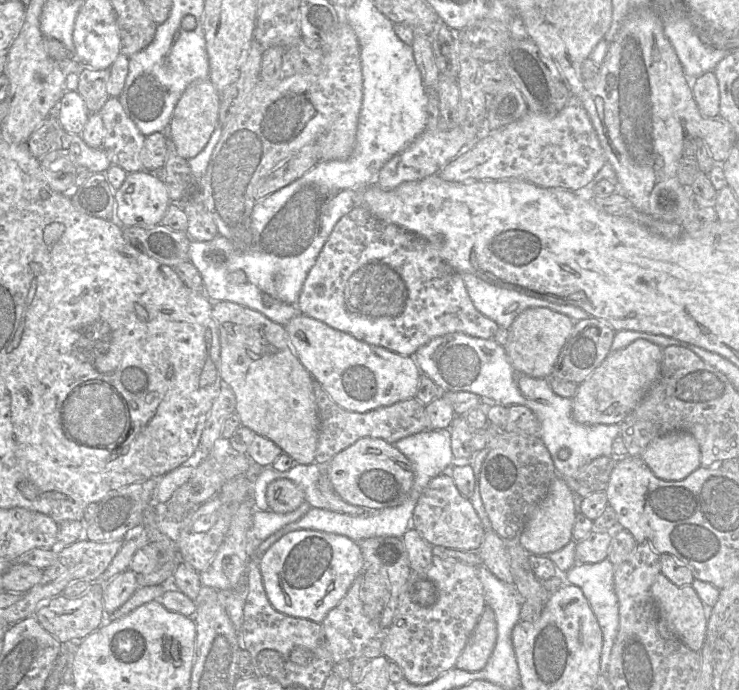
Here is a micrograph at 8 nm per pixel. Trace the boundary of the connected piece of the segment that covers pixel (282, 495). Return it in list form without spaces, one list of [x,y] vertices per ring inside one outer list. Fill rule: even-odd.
[[[277,479],[268,485],[266,498],[269,510],[288,513],[297,509],[305,501],[305,494],[292,480]]]

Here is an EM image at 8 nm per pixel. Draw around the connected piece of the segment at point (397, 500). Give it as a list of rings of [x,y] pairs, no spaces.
[[[361,438],[322,467],[325,467],[334,491],[343,500],[370,509],[379,510],[403,504],[409,497],[414,481],[408,458],[393,444],[380,438]]]

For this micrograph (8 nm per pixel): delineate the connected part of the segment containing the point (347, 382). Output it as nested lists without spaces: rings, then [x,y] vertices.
[[[299,312],[284,326],[289,343],[301,364],[323,387],[329,397],[345,410],[365,413],[382,406],[414,398],[421,371],[413,356],[404,356],[381,346],[357,340],[352,335]]]

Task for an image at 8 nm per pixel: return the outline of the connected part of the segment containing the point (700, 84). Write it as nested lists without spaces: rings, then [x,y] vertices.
[[[713,71],[692,80],[691,90],[699,112],[703,117],[716,118],[719,116],[720,91]]]

